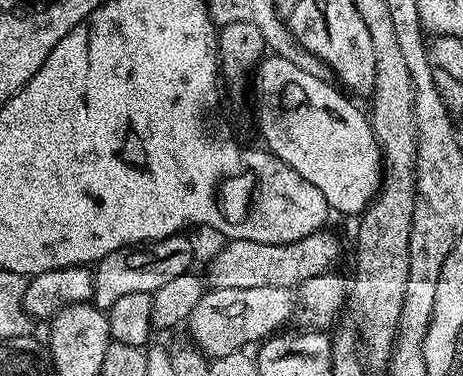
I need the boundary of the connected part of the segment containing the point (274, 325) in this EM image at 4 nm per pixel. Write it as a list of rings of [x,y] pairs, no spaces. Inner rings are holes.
[[[286,288],[209,289],[202,296],[202,300],[198,300],[198,308],[194,308],[194,312],[188,318],[186,330],[192,341],[196,343],[196,347],[208,355],[209,359],[215,360],[222,356],[241,353],[245,348],[248,348],[251,342],[259,344],[265,338],[271,338],[273,334],[283,331],[284,324],[293,321],[297,306],[298,302],[293,291]]]

